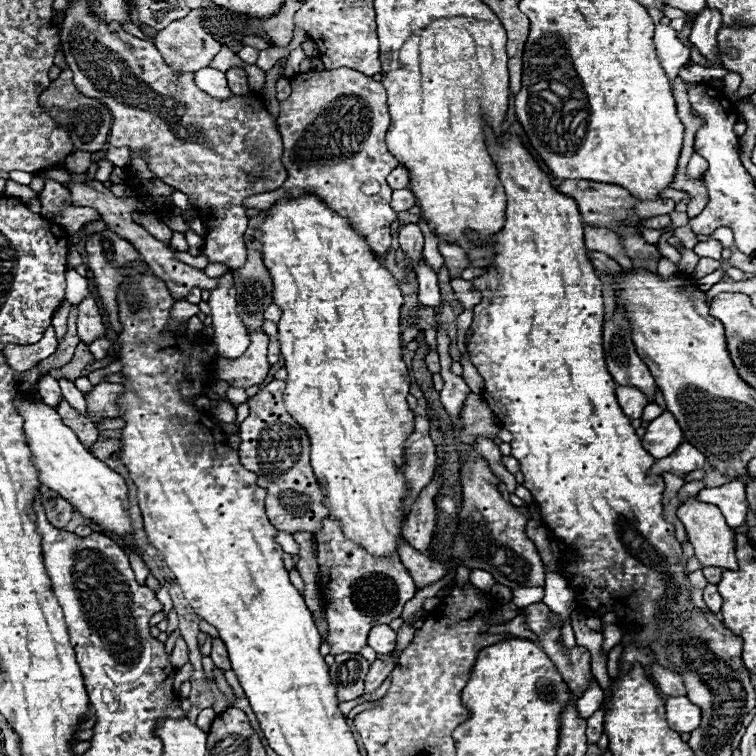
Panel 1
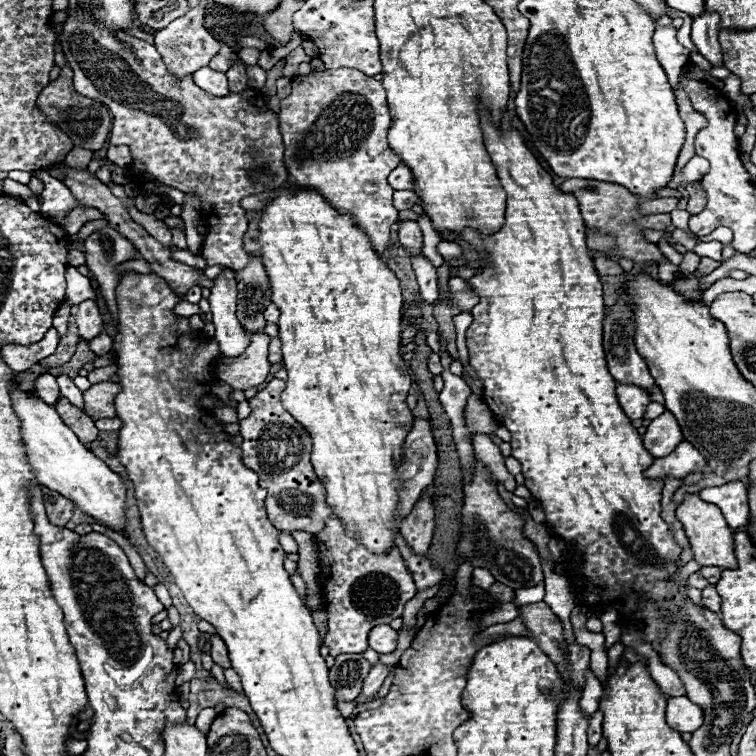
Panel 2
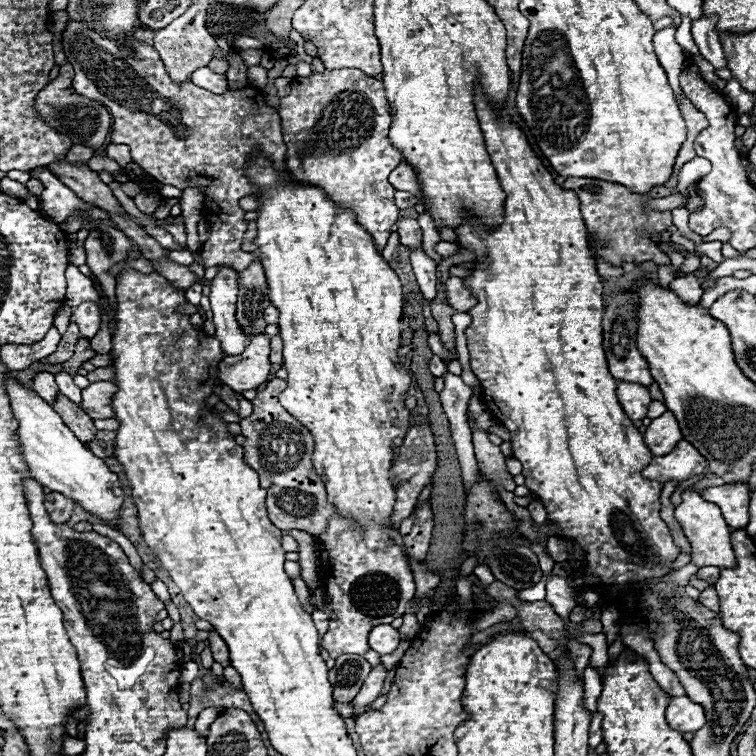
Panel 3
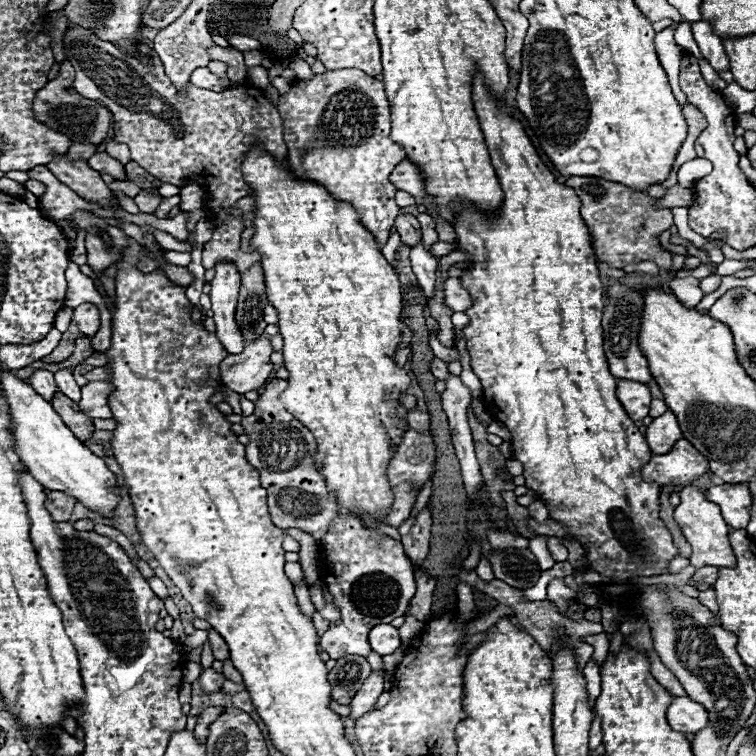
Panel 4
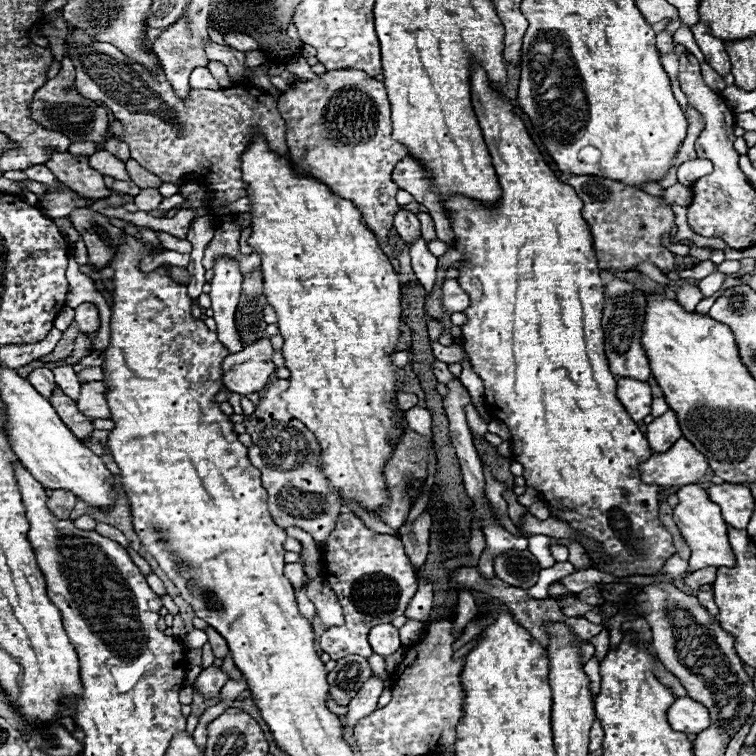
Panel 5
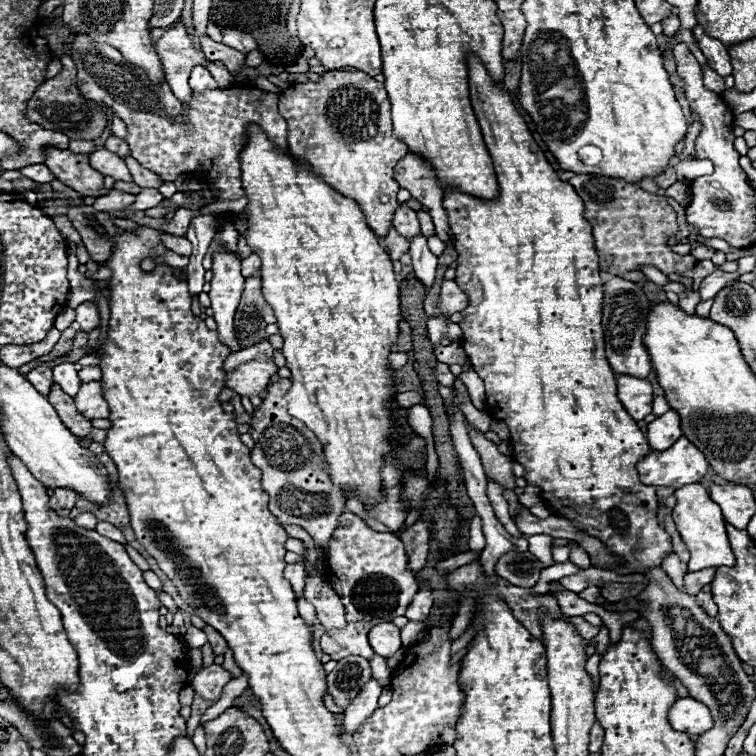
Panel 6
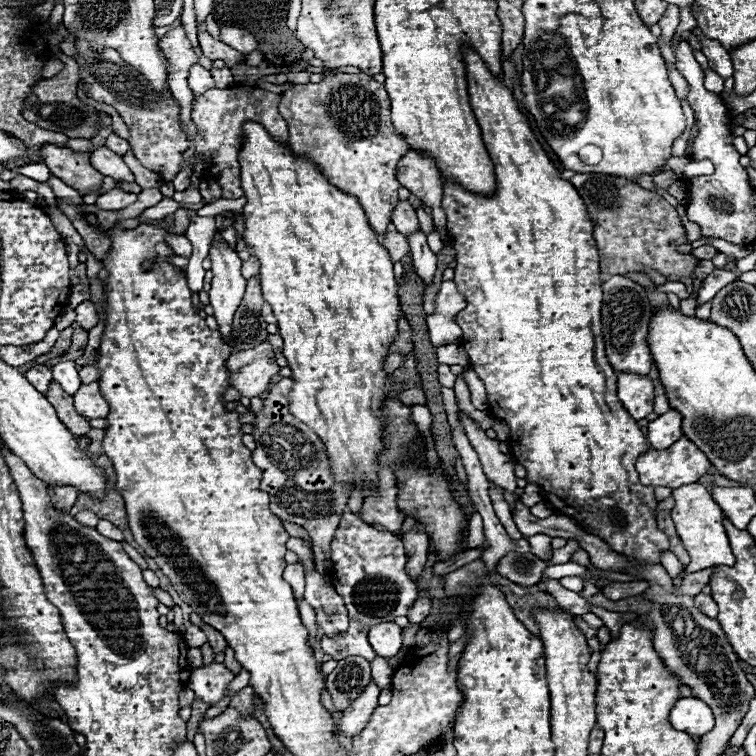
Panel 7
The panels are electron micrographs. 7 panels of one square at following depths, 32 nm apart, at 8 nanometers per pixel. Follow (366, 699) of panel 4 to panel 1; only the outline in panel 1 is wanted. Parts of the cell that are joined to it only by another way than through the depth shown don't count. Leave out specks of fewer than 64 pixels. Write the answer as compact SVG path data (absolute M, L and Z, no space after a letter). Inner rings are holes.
M376 660L376 662L370 666L370 672L368 672L368 676L366 676L366 688L364 688L364 692L376 690L376 688L386 680L386 676L394 670L394 666L396 666L396 662Z

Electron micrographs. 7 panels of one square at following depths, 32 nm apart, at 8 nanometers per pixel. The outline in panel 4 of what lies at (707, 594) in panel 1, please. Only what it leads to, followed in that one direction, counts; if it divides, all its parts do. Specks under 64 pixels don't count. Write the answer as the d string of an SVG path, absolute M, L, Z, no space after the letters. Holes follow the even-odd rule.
M714 588L700 592L698 600L700 600L704 606L708 606L708 608L710 608L710 612L718 614L718 604L716 604L716 592L714 592Z

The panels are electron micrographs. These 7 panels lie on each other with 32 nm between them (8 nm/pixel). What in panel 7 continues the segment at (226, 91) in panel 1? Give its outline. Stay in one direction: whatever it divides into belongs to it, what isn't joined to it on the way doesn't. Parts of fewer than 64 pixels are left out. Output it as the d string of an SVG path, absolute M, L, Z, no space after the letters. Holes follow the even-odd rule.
M194 64L190 68L190 76L188 76L188 84L192 88L194 94L202 94L210 88L214 88L214 78L210 76L210 72L206 68L202 68L200 64Z

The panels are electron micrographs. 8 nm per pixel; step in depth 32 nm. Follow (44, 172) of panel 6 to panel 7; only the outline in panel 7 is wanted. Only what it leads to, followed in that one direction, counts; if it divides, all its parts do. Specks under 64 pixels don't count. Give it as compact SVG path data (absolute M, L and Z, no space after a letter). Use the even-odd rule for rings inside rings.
M28 164L22 168L14 168L14 172L38 182L46 182L51 177L51 172L45 164Z

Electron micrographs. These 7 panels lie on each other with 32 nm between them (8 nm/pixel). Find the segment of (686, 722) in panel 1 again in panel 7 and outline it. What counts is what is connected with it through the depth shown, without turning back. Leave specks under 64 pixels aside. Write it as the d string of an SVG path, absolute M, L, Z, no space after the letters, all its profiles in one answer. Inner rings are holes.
M680 698L670 710L670 722L676 730L690 736L702 736L714 728L714 716L710 708L698 698Z

